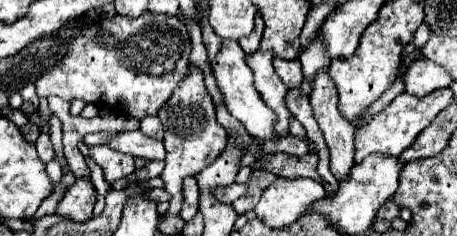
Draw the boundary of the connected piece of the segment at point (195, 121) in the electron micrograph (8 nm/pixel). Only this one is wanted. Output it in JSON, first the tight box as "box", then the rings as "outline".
{"box":[160,68,226,216],"outline":[[[190,68],[190,74],[186,76],[186,80],[180,82],[180,86],[176,88],[176,92],[172,94],[172,98],[168,100],[168,104],[164,104],[164,108],[160,108],[160,120],[164,122],[164,146],[166,146],[166,166],[160,174],[160,178],[164,180],[164,190],[170,194],[170,206],[166,210],[164,216],[178,216],[180,208],[182,208],[182,180],[186,176],[194,176],[196,172],[200,172],[200,168],[204,168],[208,162],[212,162],[218,154],[220,148],[224,148],[224,140],[226,140],[226,130],[216,122],[216,114],[214,114],[214,104],[210,94],[206,92],[204,86],[204,76],[198,68]]]}

